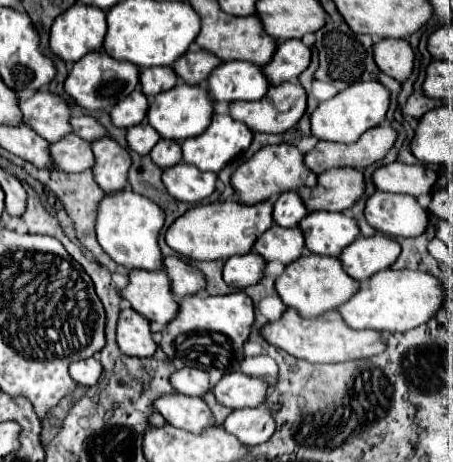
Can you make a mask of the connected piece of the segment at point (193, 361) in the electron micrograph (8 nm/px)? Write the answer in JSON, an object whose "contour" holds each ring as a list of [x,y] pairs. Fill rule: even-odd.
{"contour":[[[242,291],[222,297],[202,293],[186,295],[178,303],[178,315],[162,331],[160,349],[168,355],[170,361],[204,371],[218,369],[220,373],[232,373],[242,361],[242,345],[250,335],[252,323],[254,323],[254,305],[252,299]]]}

